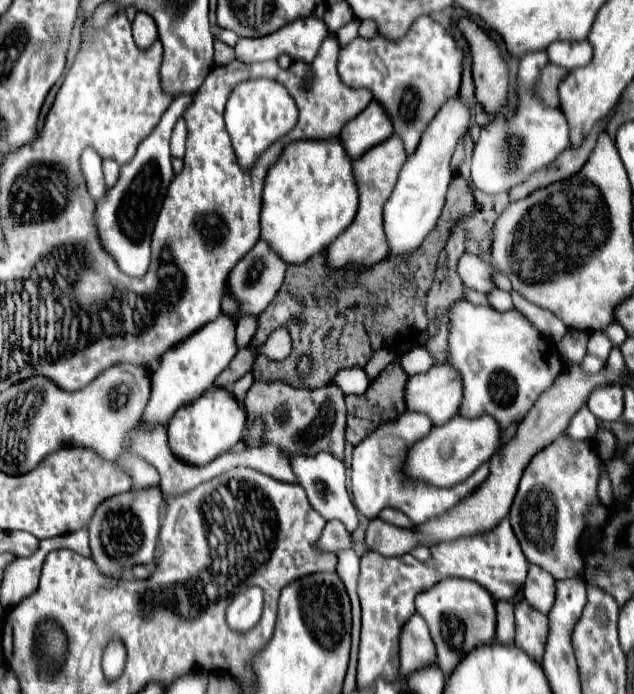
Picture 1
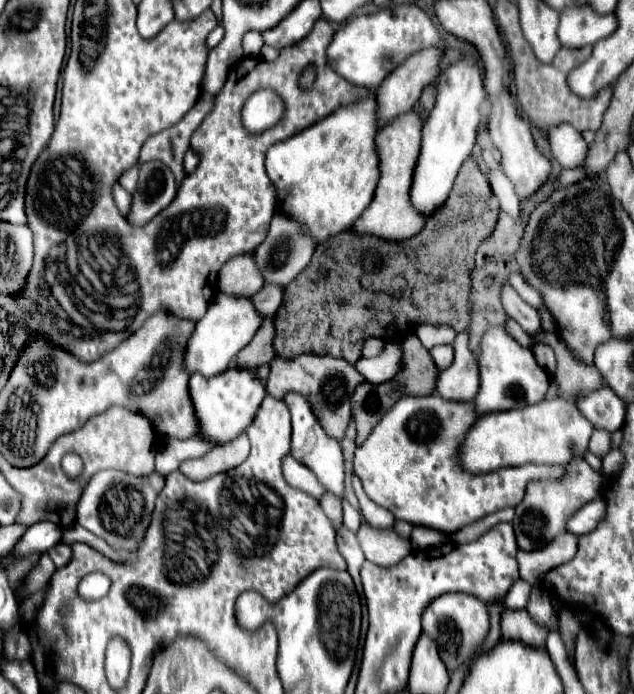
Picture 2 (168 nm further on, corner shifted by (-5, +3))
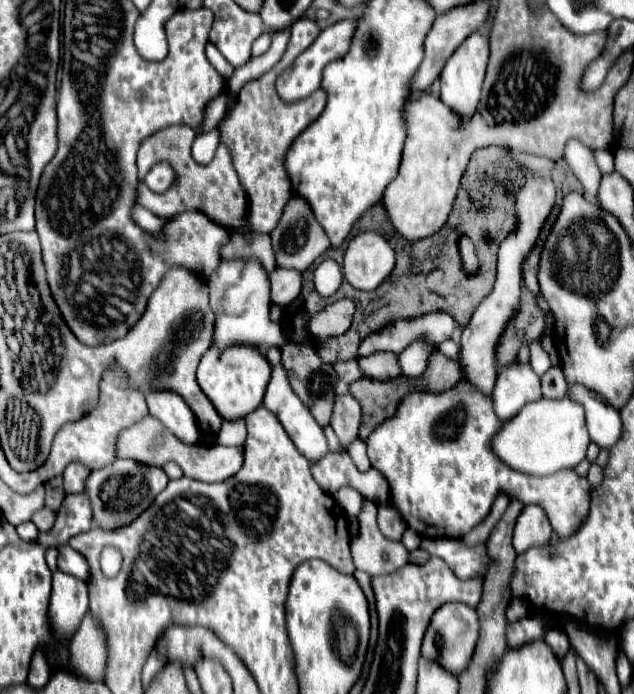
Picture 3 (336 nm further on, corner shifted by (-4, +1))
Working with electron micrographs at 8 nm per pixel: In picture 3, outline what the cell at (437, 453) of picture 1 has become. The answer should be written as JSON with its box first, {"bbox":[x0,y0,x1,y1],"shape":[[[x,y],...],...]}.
{"bbox":[492,396,590,476],"shape":[[[568,396],[560,400],[542,398],[526,404],[520,414],[504,422],[502,430],[492,440],[492,448],[502,462],[518,472],[534,476],[548,476],[562,468],[574,468],[586,458],[588,444],[590,436],[586,430],[584,408]]]}

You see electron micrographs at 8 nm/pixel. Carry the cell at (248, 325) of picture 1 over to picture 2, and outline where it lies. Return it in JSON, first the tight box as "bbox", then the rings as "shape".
{"bbox":[253,284,283,318],"shape":[[[265,284],[265,286],[253,296],[253,306],[255,306],[257,314],[259,314],[261,318],[273,316],[275,310],[279,308],[279,304],[281,304],[281,294],[283,294],[283,290],[281,290],[279,286]]]}

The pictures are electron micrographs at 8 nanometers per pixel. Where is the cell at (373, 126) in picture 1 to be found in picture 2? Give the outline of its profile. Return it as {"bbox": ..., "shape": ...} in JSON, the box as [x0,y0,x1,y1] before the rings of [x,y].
{"bbox":[375,48,439,128],"shape":[[[435,48],[421,50],[419,54],[413,54],[411,58],[407,58],[407,62],[403,62],[397,70],[393,70],[385,78],[385,82],[375,90],[379,128],[383,128],[387,122],[391,122],[391,118],[405,114],[407,110],[413,110],[415,100],[419,100],[419,96],[421,96],[421,90],[433,82],[437,72],[439,72],[439,50],[435,50]]]}

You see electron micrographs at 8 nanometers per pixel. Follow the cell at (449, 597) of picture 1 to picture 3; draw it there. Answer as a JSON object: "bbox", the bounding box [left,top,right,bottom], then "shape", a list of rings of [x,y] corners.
{"bbox":[422,604,480,676],"shape":[[[444,604],[434,612],[432,622],[426,630],[426,636],[422,642],[422,656],[428,660],[438,660],[442,668],[458,676],[458,672],[466,670],[466,664],[470,664],[470,656],[478,640],[478,628],[480,624],[478,624],[476,610],[466,608],[464,604]]]}

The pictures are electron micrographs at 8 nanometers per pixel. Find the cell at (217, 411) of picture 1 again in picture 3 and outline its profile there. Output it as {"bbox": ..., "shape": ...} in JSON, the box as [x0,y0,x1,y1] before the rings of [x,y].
{"bbox":[198,344,272,420],"shape":[[[212,344],[204,354],[204,358],[200,360],[198,384],[204,390],[204,394],[210,398],[218,414],[224,416],[224,420],[234,420],[234,418],[244,418],[248,412],[252,412],[262,404],[270,372],[272,366],[268,358],[262,352],[258,352],[258,348],[254,346],[240,344],[238,348],[226,348],[226,352],[218,352],[218,348],[214,348]]]}

